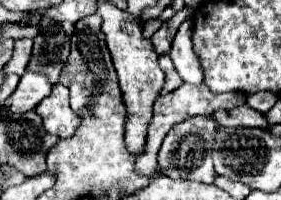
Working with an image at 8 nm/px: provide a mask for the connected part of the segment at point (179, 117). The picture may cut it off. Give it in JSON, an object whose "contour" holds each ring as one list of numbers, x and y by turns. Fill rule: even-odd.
{"contour":[[183,83,177,91,171,91,167,95,161,95,155,103,155,111,153,111,153,119,149,123,149,133,147,133,147,147,145,153,137,159,137,171,145,171,145,175,149,171,153,171,153,167,157,165,157,151,161,147,163,137,169,133,171,127,175,127,177,123,195,117,195,115,213,115,219,109,233,109,239,105,245,105,245,93,241,91,229,91,229,93,213,93,205,83,201,85,189,85]]}

